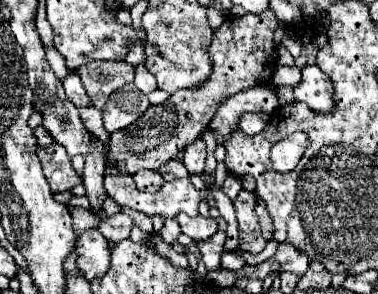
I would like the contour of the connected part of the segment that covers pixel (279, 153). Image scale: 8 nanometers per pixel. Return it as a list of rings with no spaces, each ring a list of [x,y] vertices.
[[[294,132],[272,148],[272,164],[278,172],[292,172],[308,146],[308,138],[302,132]]]

